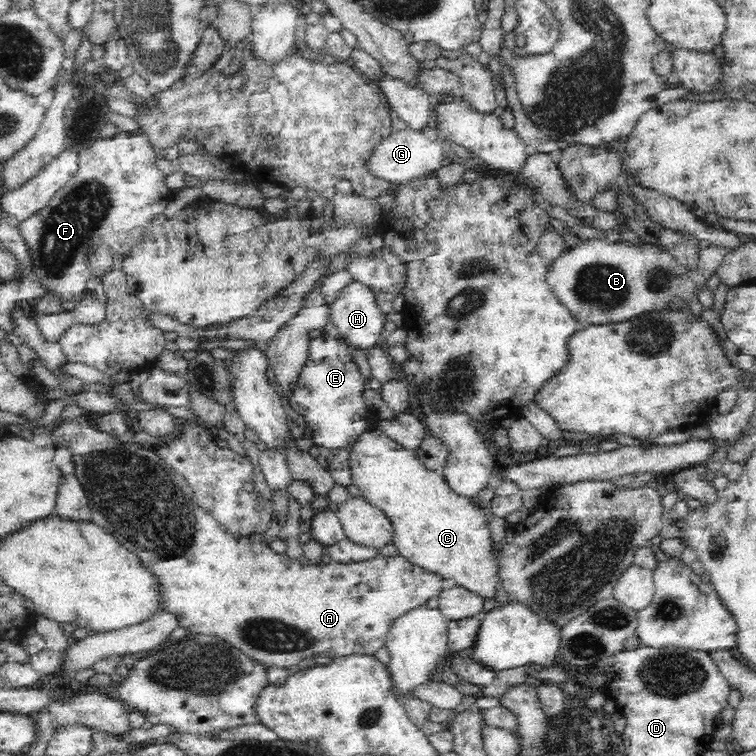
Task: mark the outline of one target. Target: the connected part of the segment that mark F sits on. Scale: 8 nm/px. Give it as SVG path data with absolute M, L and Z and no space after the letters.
M123 132L111 140L96 140L88 148L81 150L79 156L80 168L76 176L56 192L44 208L24 220L15 222L33 255L30 275L44 281L48 293L60 293L62 297L76 300L80 300L87 292L86 284L90 278L87 254L90 248L109 246L115 251L119 261L139 244L146 228L151 226L150 222L166 210L172 199L171 190L167 186L167 175L160 171L153 147L142 132Z

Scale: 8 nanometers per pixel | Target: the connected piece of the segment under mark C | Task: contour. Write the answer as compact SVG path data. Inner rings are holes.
M378 428L363 432L349 447L352 484L355 484L362 497L372 506L380 508L392 521L394 536L392 542L398 554L425 571L439 576L445 585L456 585L464 591L476 594L482 600L495 600L498 588L502 587L500 579L501 545L496 546L492 540L490 521L493 513L480 508L472 497L462 496L444 479L442 471L429 469L415 456L413 451L406 450L401 444L386 436Z

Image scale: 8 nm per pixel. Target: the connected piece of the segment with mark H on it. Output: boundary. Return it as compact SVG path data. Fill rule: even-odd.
M354 280L336 296L331 303L331 311L330 328L335 330L340 338L351 344L353 349L372 349L379 346L380 336L384 330L385 315L379 309L372 287Z

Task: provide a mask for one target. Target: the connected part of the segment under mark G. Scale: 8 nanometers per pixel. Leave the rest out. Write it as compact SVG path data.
M407 129L394 130L393 134L390 134L388 138L374 148L368 167L371 168L371 172L377 178L388 180L394 185L412 183L424 176L429 176L448 163L444 157L444 152L442 152L444 143L440 136L437 140L428 140L420 132L412 132Z

